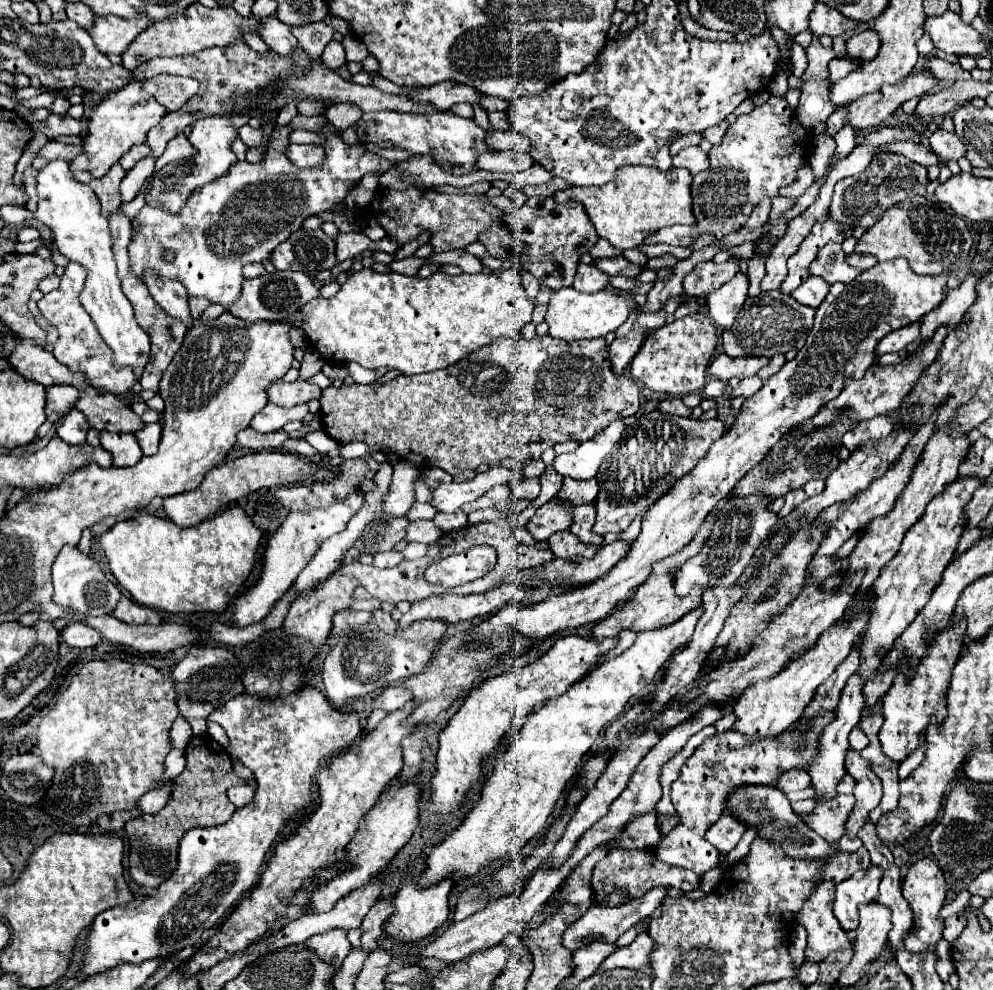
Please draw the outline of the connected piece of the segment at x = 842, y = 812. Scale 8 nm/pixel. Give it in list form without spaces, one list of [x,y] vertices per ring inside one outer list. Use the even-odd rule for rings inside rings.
[[[835,796],[829,802],[817,802],[813,814],[803,816],[803,820],[829,844],[835,844],[845,834],[845,818],[855,806],[853,796]]]

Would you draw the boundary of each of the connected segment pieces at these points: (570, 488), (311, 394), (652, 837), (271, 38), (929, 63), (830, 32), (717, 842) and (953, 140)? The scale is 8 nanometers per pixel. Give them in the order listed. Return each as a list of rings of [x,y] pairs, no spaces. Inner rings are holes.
[[[565,478],[561,490],[557,492],[557,498],[561,500],[569,500],[573,504],[583,504],[583,502],[591,502],[597,498],[597,480],[573,480],[573,478]]]
[[[277,380],[273,382],[273,386],[267,388],[269,402],[285,408],[305,404],[311,398],[319,398],[319,394],[321,394],[321,388],[315,384],[309,384],[307,380],[295,380],[295,382]]]
[[[657,810],[645,814],[643,818],[637,818],[637,822],[631,822],[615,838],[621,848],[653,848],[659,840],[661,834],[657,830]]]
[[[265,18],[265,30],[261,30],[259,36],[267,42],[267,46],[273,52],[277,52],[281,56],[289,56],[301,48],[299,42],[293,38],[289,26],[279,22],[277,18]]]
[[[931,56],[931,58],[925,58],[923,60],[923,68],[927,72],[933,72],[935,78],[941,78],[943,82],[951,84],[955,80],[967,80],[971,78],[971,74],[967,70],[963,70],[959,64],[949,64],[937,56]]]
[[[819,1],[815,5],[813,14],[811,14],[811,20],[813,22],[809,24],[809,30],[815,36],[827,34],[827,36],[833,38],[833,36],[839,36],[839,34],[843,34],[847,30],[857,28],[857,22],[845,18],[841,12],[833,10],[833,8],[829,8],[829,6],[825,6],[824,3]]]
[[[723,814],[705,834],[705,838],[719,850],[719,854],[727,854],[731,852],[737,842],[741,840],[741,836],[745,834],[745,826],[741,826],[741,822],[737,822],[735,818],[729,818],[729,814]]]
[[[937,130],[931,134],[929,138],[929,146],[931,150],[943,160],[943,162],[949,162],[949,160],[959,160],[961,156],[965,156],[965,144],[951,132],[943,132],[943,130]]]

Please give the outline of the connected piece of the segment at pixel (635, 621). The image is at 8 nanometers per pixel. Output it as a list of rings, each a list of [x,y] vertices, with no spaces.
[[[709,514],[709,518],[705,518],[705,522],[701,524],[699,532],[697,532],[697,538],[685,548],[681,550],[681,554],[673,554],[673,558],[665,558],[661,562],[657,562],[657,566],[653,566],[653,572],[651,576],[647,578],[647,582],[637,590],[637,594],[633,596],[633,600],[625,602],[619,610],[615,610],[611,616],[607,616],[605,620],[597,622],[595,628],[593,628],[593,636],[595,638],[603,638],[603,636],[615,636],[619,634],[621,630],[637,630],[637,632],[643,632],[643,630],[653,630],[653,628],[661,628],[661,626],[667,626],[671,622],[677,622],[681,616],[685,616],[687,612],[691,612],[693,608],[699,608],[701,606],[701,596],[699,594],[693,594],[693,596],[675,596],[675,576],[673,572],[677,572],[689,558],[697,556],[701,552],[701,548],[705,546],[707,542],[707,536],[711,532],[711,526],[715,524],[715,516]]]

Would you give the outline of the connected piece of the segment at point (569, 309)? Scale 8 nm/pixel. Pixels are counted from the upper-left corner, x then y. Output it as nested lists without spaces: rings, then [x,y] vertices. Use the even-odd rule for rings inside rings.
[[[561,288],[549,300],[545,322],[549,324],[549,336],[561,338],[565,342],[581,338],[599,338],[609,332],[615,332],[629,318],[633,308],[633,300],[615,296],[609,290],[603,290],[603,294],[581,294],[573,288]]]

